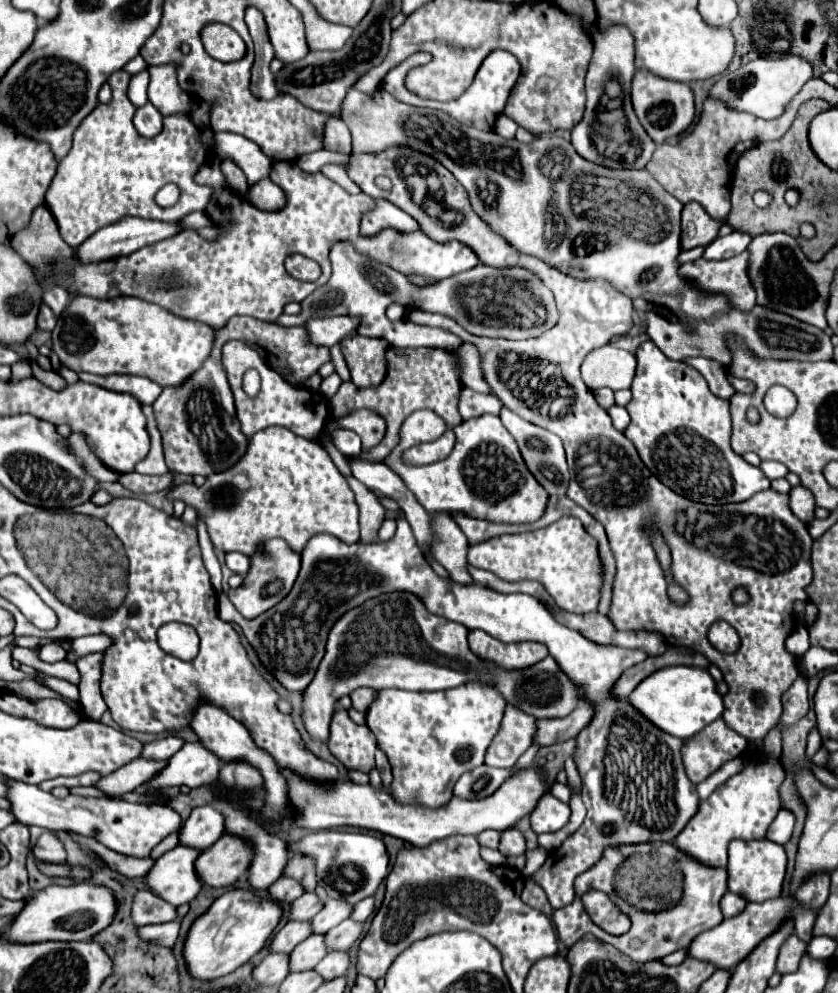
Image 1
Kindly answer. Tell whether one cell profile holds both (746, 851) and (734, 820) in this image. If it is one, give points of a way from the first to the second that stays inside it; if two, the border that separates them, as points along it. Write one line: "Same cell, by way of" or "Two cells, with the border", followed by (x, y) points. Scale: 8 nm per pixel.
Two cells, with the border (726, 867), (728, 864), (728, 845), (733, 840), (739, 839), (746, 841), (759, 841), (766, 839)

